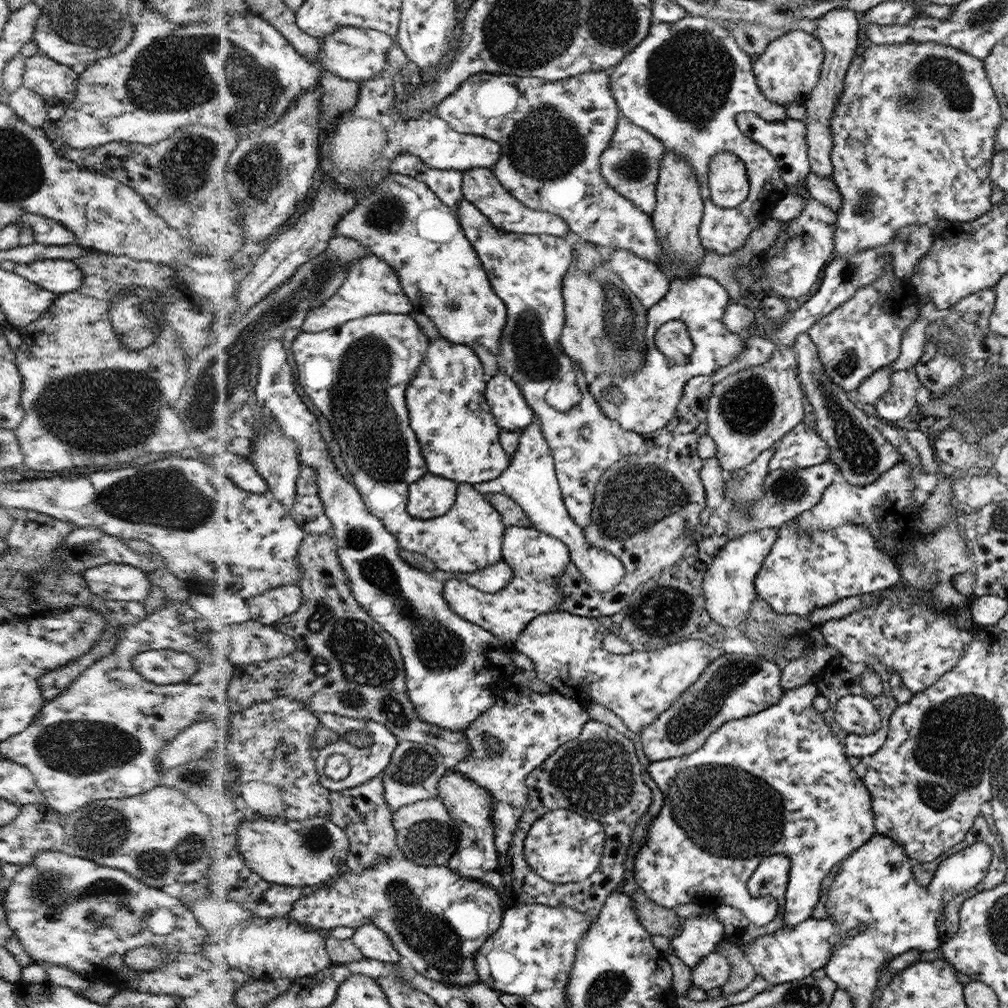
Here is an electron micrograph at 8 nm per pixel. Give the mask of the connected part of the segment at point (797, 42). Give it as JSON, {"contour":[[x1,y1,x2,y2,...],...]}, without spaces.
{"contour":[[792,30,786,36,772,41,759,57,752,58,752,65,764,96,772,102,778,102,780,106,786,106,787,102,798,101,798,98,806,100,819,84,824,55,825,48,814,34]]}

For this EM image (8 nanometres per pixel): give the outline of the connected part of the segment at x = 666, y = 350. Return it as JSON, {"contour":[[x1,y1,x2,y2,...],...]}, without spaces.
{"contour":[[669,321,660,326,656,334,656,346,672,365,686,365,694,352,687,324,681,321]]}

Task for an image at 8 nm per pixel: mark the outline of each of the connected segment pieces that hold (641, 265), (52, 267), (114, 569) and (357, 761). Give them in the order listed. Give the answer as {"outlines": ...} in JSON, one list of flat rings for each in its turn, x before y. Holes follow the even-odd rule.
{"outlines":[[[613,249,608,263,647,309,658,304,669,291,671,280,660,266,632,251]],[[63,258,16,263,13,271,55,294,74,292,84,282,82,269,74,261]],[[106,563,81,575,90,592,119,601,144,602,152,587,147,573,126,563]],[[369,718,364,719,362,726,364,726,366,730,374,726,372,738,374,738,376,742,372,745,360,748,360,746,356,746,356,744,352,744,352,742,348,742,348,740,340,740,340,742,331,743,327,747,320,750,320,755,317,759,317,766,319,767,321,782,331,791,342,791,362,786,366,784,366,782,371,782,372,779,382,777,383,774,386,773,387,768,392,764,398,745,400,744,395,731,390,730,384,723,376,722,375,720,370,720],[332,754,346,755,352,766,351,775,346,779,340,780,339,782,338,780,330,778,330,776,328,776,328,774,324,771,324,766,328,764,328,760,330,760,330,756,332,756]]]}

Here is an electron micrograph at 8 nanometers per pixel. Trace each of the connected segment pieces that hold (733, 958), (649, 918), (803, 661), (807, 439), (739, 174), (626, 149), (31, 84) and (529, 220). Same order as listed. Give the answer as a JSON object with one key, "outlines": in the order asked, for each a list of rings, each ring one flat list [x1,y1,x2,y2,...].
{"outlines":[[[723,939,716,952,720,952,730,960,731,976,728,977,727,984,721,986,722,994,734,994,744,990,758,974,752,963,748,962,747,957,742,951,742,947,732,944,727,939]],[[640,889,634,894,635,905,639,908,640,923,652,935,672,938,682,922,681,915,674,909,664,908,652,902]],[[828,644,811,658,792,659,782,669,783,690,792,690,808,684,811,678,821,672,827,662,835,655,835,650]],[[802,422,777,444,769,470,807,469,830,460,831,448,828,448,827,440,814,427]],[[724,152,712,157,709,178,711,198,716,205,734,208,749,194,745,166,735,154]],[[621,115,618,128,615,129,615,134,611,138,611,144,604,150,599,161,607,182,624,195,624,198,631,199,640,210,651,215,658,201,660,162,666,152,667,147,659,138]],[[44,54,24,58,23,85,44,98,48,120,57,121,76,98,79,74]],[[492,168,465,170,463,189,464,198,475,203,496,227,518,234,549,234,559,237,565,237,570,232,570,227,563,218,548,211,532,210,532,207,520,202,503,187]]]}

